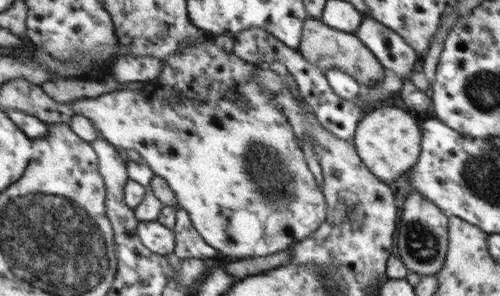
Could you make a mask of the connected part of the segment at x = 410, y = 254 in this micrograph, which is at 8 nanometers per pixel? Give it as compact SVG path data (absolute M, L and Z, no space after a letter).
M419 192L410 193L405 198L402 214L400 214L400 232L397 235L396 253L408 271L423 276L433 275L440 270L447 252L448 221L449 216Z

